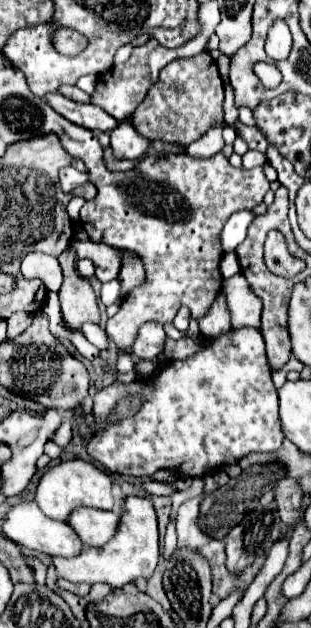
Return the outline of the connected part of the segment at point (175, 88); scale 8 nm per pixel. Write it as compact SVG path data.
M202 52L191 58L176 59L161 70L146 100L142 100L142 104L132 114L132 124L136 132L148 140L176 142L186 148L202 134L206 134L206 130L210 130L214 124L224 122L222 102L224 86L218 66L209 52Z

